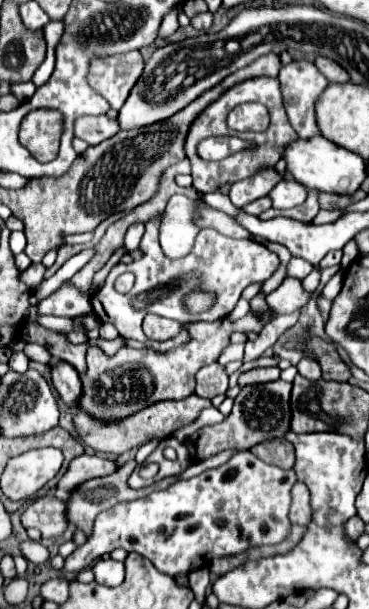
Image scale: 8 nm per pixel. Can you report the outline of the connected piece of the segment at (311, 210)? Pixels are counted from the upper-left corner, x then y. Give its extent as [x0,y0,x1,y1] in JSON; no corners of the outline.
[260,190,320,222]

